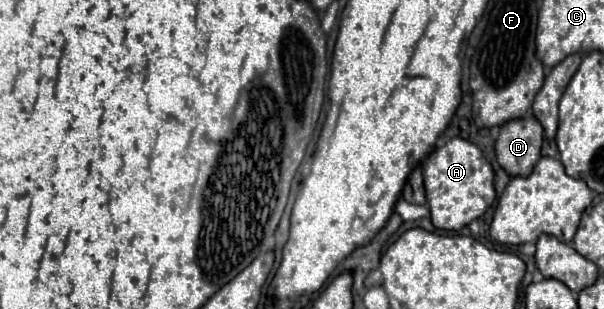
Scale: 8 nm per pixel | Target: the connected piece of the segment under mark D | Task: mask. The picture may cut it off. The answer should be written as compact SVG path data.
M530 118L510 120L500 128L496 140L496 160L508 176L528 176L540 160L544 130L540 122Z

